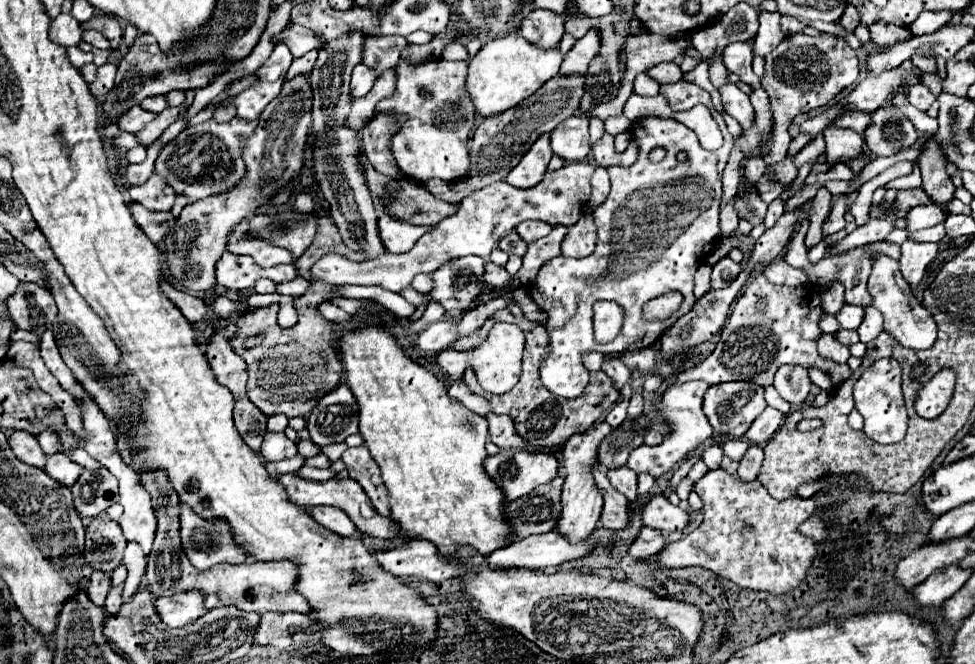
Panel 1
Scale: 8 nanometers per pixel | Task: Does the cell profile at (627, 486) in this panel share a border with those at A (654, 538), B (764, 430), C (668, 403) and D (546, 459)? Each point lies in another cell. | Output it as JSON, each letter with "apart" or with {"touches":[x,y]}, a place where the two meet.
{"A":"apart","B":"apart","C":{"touches":[631,469]},"D":"apart"}

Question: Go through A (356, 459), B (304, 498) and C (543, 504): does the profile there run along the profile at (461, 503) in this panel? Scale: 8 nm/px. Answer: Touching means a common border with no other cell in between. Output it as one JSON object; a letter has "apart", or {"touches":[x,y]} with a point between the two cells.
{"A":{"touches":[380,475]},"B":{"touches":[397,522]},"C":{"touches":[507,522]}}

